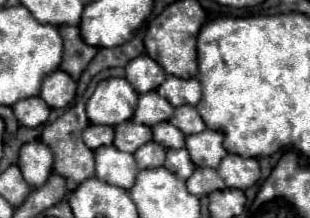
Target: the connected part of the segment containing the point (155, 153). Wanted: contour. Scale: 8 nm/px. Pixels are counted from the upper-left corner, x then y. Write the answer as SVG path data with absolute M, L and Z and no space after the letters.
M150 141L150 143L142 145L142 147L134 153L134 157L138 159L138 167L140 167L140 169L160 167L160 165L164 163L164 159L166 159L166 149L164 149L162 145Z

